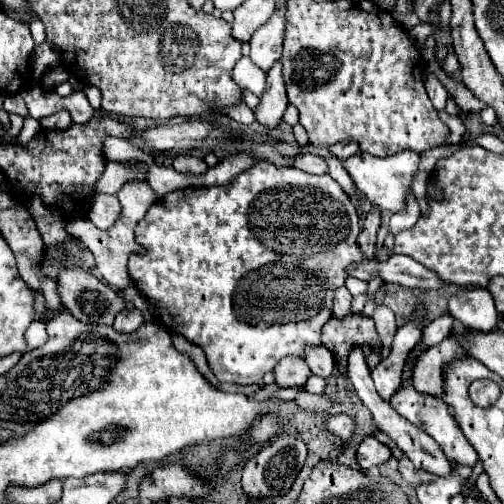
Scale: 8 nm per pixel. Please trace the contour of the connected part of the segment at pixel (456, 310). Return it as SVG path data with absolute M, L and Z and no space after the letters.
M462 289L450 297L448 311L466 327L474 331L496 331L498 311L494 307L492 295L486 289Z

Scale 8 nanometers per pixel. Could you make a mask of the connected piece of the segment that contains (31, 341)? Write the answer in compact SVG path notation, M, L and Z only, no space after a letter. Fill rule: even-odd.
M36 319L28 331L26 331L26 341L28 341L28 349L34 349L34 347L40 347L44 345L48 339L48 333L46 333L46 323Z

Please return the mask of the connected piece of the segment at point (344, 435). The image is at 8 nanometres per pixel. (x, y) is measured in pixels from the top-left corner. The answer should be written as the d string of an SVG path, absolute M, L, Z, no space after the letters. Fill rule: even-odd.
M338 413L338 415L328 415L324 419L324 427L334 437L340 437L342 441L348 441L356 431L356 421L346 413Z

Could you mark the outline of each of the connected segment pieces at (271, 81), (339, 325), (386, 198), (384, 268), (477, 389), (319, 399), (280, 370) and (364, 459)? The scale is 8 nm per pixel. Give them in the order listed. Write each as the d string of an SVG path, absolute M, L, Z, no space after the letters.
M276 61L266 77L266 89L260 99L260 105L256 107L256 121L260 121L266 127L276 127L288 107L288 95L286 85L282 79L282 63Z
M352 313L346 319L332 317L322 327L322 343L332 351L338 363L338 371L342 375L346 375L346 359L350 349L362 347L362 345L382 347L382 341L374 327L374 319L362 313Z
M398 151L396 155L390 155L390 157L374 157L368 153L358 153L342 161L342 165L350 173L358 191L362 191L374 205L390 213L400 213L406 209L408 193L412 193L412 179L418 173L420 157L422 155L414 151Z
M392 255L388 261L364 261L360 265L352 265L348 271L352 277L362 281L370 281L372 277L380 277L388 283L398 283L410 289L442 289L448 283L442 283L434 271L428 271L414 259L406 255Z
M478 379L470 385L470 399L478 407L490 407L500 395L500 387L488 379Z
M302 391L300 395L294 399L294 402L303 409L312 409L315 411L325 411L336 404L335 401L324 395L311 394L306 391Z
M286 357L274 367L274 375L280 387L290 387L290 385L304 385L312 373L310 367L306 367L304 359Z
M366 437L360 447L358 447L358 453L356 453L356 459L358 459L358 465L366 471L370 467L378 467L382 463L386 463L388 459L392 457L392 451L380 443L376 437Z

